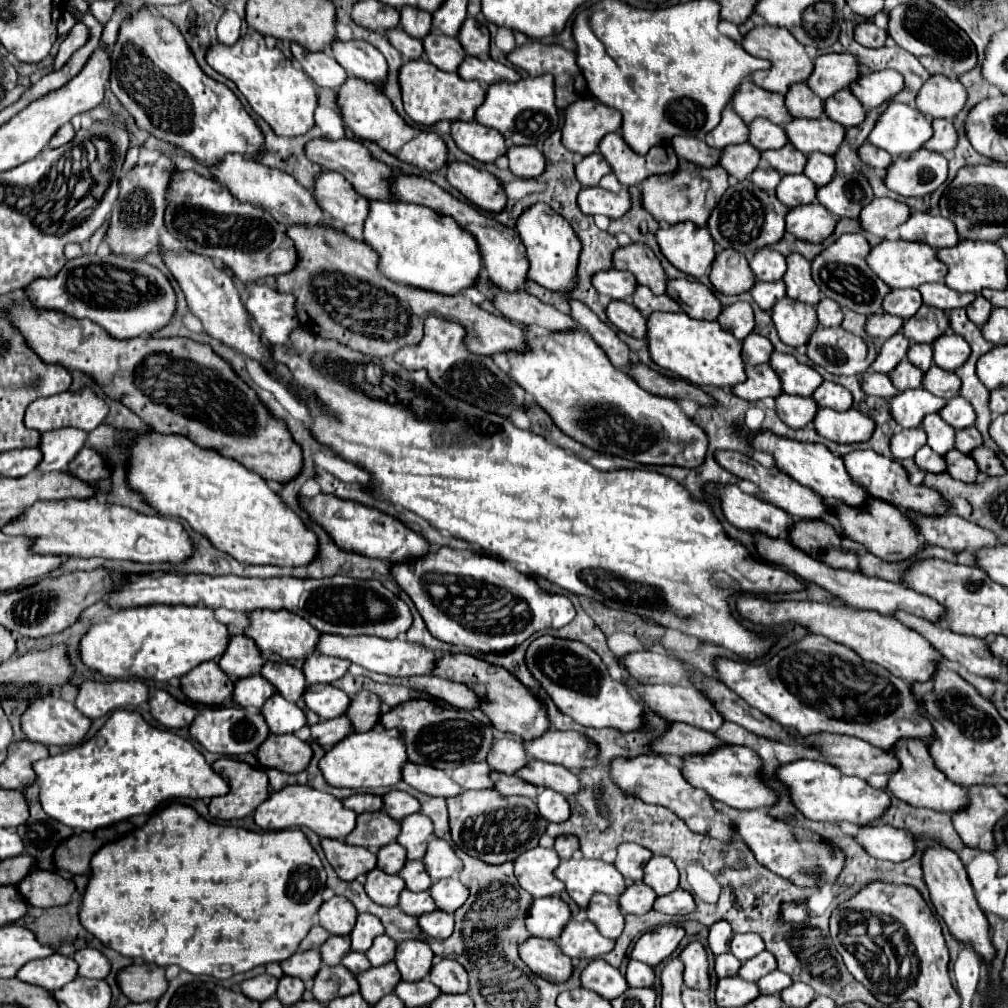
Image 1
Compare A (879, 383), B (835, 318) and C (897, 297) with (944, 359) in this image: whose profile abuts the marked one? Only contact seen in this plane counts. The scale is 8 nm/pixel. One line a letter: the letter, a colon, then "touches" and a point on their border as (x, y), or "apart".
A: apart
B: apart
C: apart

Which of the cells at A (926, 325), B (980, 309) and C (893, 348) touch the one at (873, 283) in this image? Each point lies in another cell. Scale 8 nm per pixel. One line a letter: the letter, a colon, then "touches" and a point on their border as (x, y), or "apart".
A: apart
B: apart
C: apart

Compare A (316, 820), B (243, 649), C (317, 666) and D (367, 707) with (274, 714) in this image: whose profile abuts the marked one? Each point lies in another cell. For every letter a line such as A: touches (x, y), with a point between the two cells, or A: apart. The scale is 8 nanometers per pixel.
A: apart
B: apart
C: apart
D: apart

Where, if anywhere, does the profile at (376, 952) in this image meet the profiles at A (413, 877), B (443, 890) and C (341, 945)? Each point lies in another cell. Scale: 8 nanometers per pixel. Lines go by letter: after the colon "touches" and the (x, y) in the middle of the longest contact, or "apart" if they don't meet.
A: apart
B: apart
C: apart

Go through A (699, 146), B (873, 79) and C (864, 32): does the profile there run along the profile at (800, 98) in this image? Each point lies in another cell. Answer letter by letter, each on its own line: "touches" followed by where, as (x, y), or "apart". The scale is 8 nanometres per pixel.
A: apart
B: apart
C: apart

